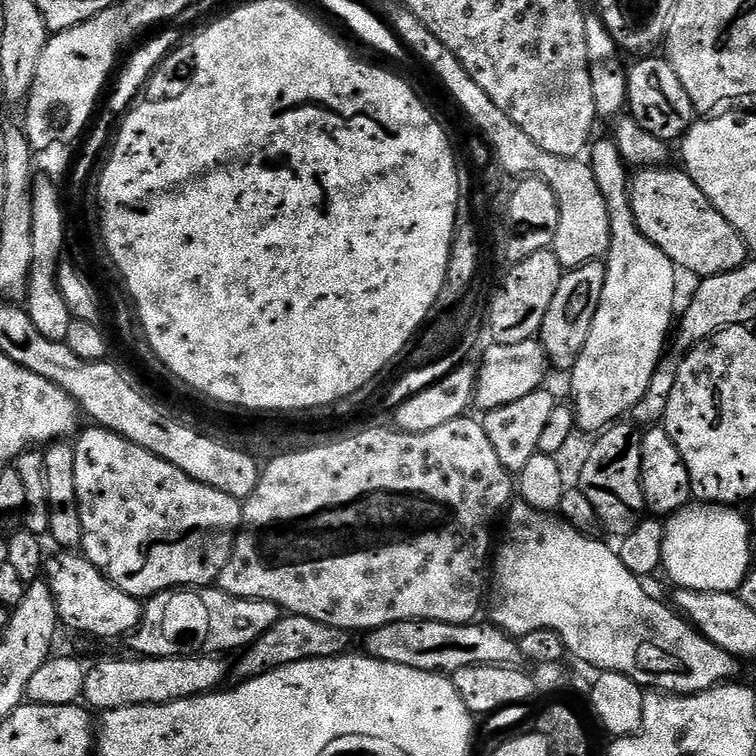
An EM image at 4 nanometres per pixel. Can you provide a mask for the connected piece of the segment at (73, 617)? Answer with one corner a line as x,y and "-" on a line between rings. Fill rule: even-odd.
72,550
61,551
59,555
56,565
50,568
50,583
60,624
76,632
85,632
88,636
97,636
100,640
131,637
144,616
144,604
116,584
111,584
84,555

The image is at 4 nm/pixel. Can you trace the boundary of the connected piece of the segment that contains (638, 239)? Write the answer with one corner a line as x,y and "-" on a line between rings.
597,139
590,148
590,163
594,170
594,182
598,182
598,190
602,190
602,198
606,198
606,210
610,214
610,246
606,257
606,286
602,290
602,302
598,302
598,314
594,314
594,326
590,326
590,338
586,338
586,346
582,350
582,354
578,358
578,362
572,367
570,379
572,379
572,400
571,407
576,413
576,426
582,433
592,432
591,434
599,434
612,427
613,424
623,421
629,415
638,401
644,397
646,390
650,386
650,382
656,373
656,367
666,355
666,345
670,340
670,333
674,328
674,313
676,308
676,275
678,269
670,258
666,258
666,254
662,254
662,250
658,250
658,246
654,246
654,242
650,242
638,230
638,226
634,222
634,210
632,203
628,197
630,191
630,168
624,163
624,157
620,155
620,146
615,139
608,140

